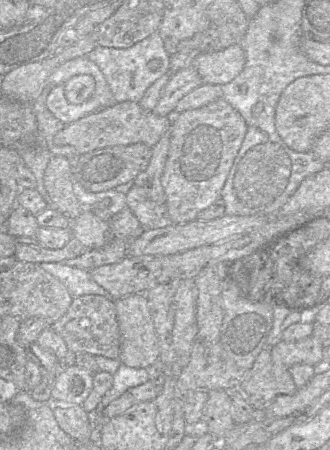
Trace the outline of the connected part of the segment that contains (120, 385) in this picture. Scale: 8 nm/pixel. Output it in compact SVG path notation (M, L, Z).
M121 364L117 372L113 374L113 383L111 389L103 397L97 409L95 410L95 414L93 415L96 430L98 430L106 422L100 413L107 405L119 398L128 390L147 382L147 368L131 368Z

